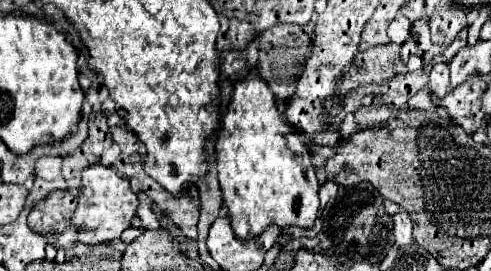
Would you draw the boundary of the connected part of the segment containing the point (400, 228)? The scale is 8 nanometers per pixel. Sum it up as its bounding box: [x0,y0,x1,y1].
[392,209,412,247]

